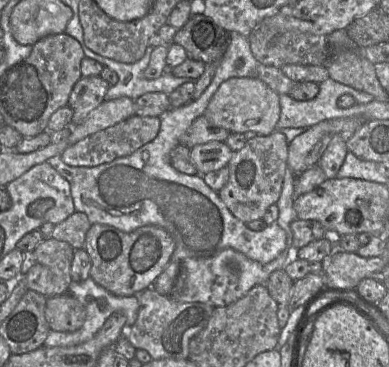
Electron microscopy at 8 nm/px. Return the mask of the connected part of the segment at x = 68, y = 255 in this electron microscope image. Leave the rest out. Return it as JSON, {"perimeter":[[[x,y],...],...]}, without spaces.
{"perimeter":[[[52,237],[44,239],[33,251],[37,263],[48,267],[52,273],[53,296],[69,292],[74,251],[67,242]]]}

